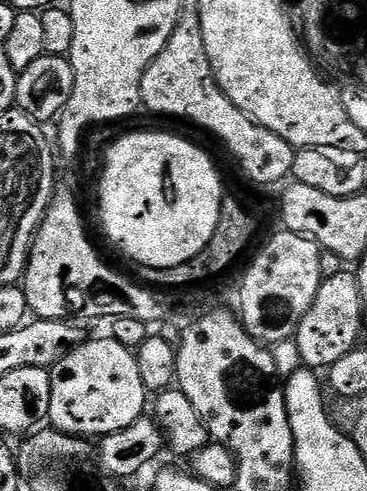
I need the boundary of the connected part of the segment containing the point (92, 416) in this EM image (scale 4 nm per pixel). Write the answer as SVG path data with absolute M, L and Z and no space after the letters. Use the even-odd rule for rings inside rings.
M113 337L87 338L85 343L78 345L58 364L49 368L49 373L52 381L49 422L54 423L55 432L79 437L101 437L116 433L120 429L128 429L128 425L143 418L145 411L142 410L146 407L148 392L140 378L137 354L131 348L120 345Z

